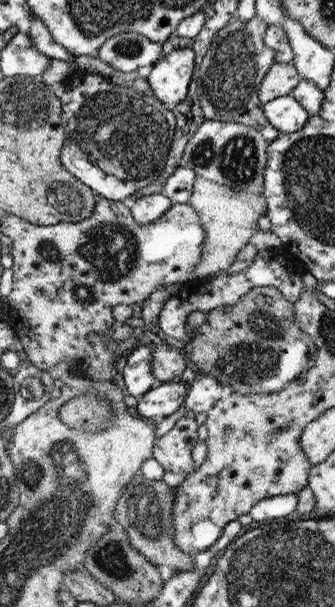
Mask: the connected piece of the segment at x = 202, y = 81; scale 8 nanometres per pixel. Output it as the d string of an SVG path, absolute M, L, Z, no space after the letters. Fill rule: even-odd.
M231 16L215 35L213 44L198 65L197 95L207 120L235 122L260 131L269 143L281 132L271 126L264 114L259 91L264 77L276 61L276 53L264 41L268 25L254 16L248 21Z

